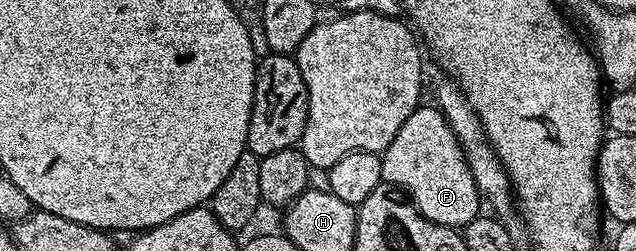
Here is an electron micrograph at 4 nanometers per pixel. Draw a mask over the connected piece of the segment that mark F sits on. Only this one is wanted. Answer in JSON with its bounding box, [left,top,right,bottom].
[380,106,483,230]

